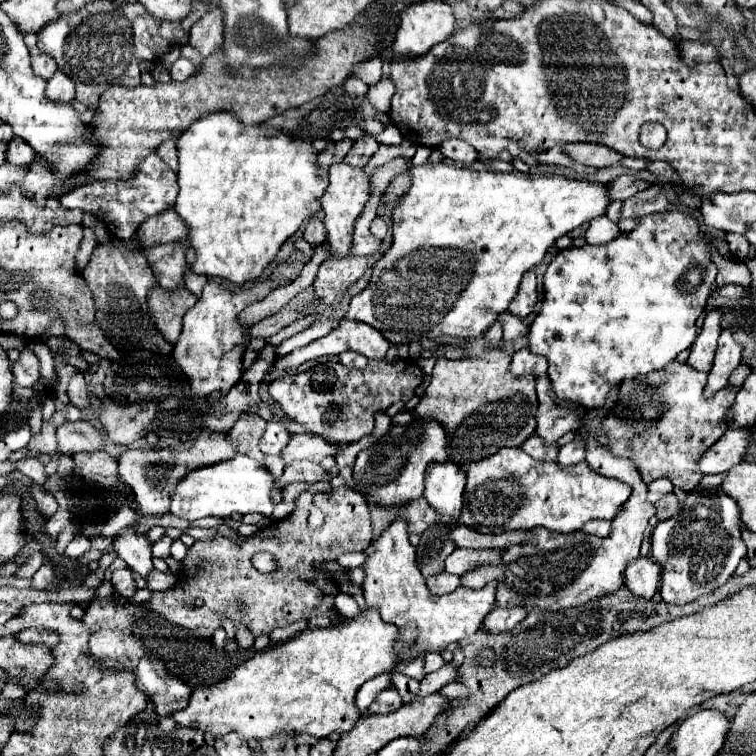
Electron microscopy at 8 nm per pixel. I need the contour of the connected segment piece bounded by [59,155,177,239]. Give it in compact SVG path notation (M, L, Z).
M149 155L139 163L137 173L127 181L93 181L89 185L81 185L59 197L63 207L79 207L81 211L93 213L99 217L113 237L131 239L137 231L137 225L145 221L145 217L157 215L174 206L177 198L177 177L175 173L157 157Z

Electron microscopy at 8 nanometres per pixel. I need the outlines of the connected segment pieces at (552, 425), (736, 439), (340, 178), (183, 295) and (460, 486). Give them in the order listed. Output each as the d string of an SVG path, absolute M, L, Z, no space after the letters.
M547 375L539 377L535 383L537 401L539 401L539 409L535 413L537 421L535 435L539 435L545 445L551 445L557 443L557 439L563 437L565 433L575 431L581 417L577 411L559 409L559 405L553 405L553 399L547 395L547 387L549 387L549 377Z
M727 429L699 459L699 471L703 475L717 475L727 473L733 465L741 463L741 453L745 453L745 445L749 445L749 435L751 433L741 433L741 429Z
M343 161L335 163L329 169L329 187L327 187L325 195L319 199L321 209L325 213L323 223L325 223L325 229L327 229L327 241L325 241L327 255L331 255L331 257L345 257L345 255L349 255L351 241L353 241L351 235L353 235L355 219L361 215L365 203L371 197L369 187L371 187L371 183L365 177L365 169L349 169L349 165L345 165Z
M155 285L149 291L147 299L149 299L147 303L149 303L151 321L161 331L165 341L175 345L181 335L183 315L195 305L197 297L185 287L179 287L175 291L165 291L163 287Z
M447 461L441 465L431 465L425 473L425 499L433 509L437 509L441 515L447 515L449 521L457 521L463 505L463 489L465 489L465 473L459 465Z

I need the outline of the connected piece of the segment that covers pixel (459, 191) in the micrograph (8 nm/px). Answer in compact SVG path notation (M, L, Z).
M425 163L425 165L409 165L407 169L411 181L409 181L409 189L407 193L399 199L397 207L393 207L391 211L391 219L393 219L393 245L385 251L385 255L373 265L373 275L369 285L357 293L351 299L351 307L347 311L347 319L355 319L355 321L363 321L371 327L375 327L377 331L381 331L385 335L385 339L389 343L413 343L419 341L421 337L429 337L429 339L437 339L441 335L449 335L461 341L471 341L481 337L497 319L499 313L507 311L509 301L515 297L519 281L523 277L525 271L529 271L533 265L541 263L541 259L545 257L547 249L561 237L567 235L571 229L579 227L585 221L591 221L599 215L605 215L609 201L607 195L607 185L601 183L591 183L591 181L577 181L577 179L567 179L567 177L551 177L551 175L543 175L543 177L535 177L529 173L493 173L493 171L473 171L467 167L455 167L455 165L447 165L447 163Z

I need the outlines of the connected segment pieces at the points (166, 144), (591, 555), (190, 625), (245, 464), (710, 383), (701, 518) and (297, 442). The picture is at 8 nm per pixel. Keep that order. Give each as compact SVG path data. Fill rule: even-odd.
M167 139L161 143L161 147L155 151L171 169L177 169L177 149L175 149L175 139Z
M581 421L577 429L577 439L585 445L585 461L587 465L605 475L617 477L625 481L631 489L631 497L627 499L625 509L613 519L611 531L607 537L589 537L585 533L549 533L545 527L531 529L531 537L525 543L509 545L501 549L501 561L497 565L481 565L473 571L463 573L461 587L481 589L485 583L495 581L495 605L497 607L525 607L561 611L567 607L579 607L593 599L601 599L605 595L615 593L623 585L625 567L639 557L639 547L643 541L643 533L647 529L649 519L655 515L655 507L647 501L647 485L641 479L641 473L633 461L627 457L613 455L605 445L597 443L595 437L589 435L589 427Z
M335 487L329 495L317 493L313 499L313 503L325 513L325 523L321 529L311 533L307 527L309 511L295 509L289 517L269 523L255 535L247 537L241 545L223 535L217 535L209 541L195 541L189 547L187 557L181 561L183 581L179 587L175 583L175 587L167 591L157 591L141 605L115 605L111 599L91 601L81 621L85 621L89 633L99 629L133 633L133 625L139 621L139 617L143 617L147 611L153 611L171 625L189 629L201 639L211 639L213 631L221 627L221 619L231 619L235 625L247 627L255 637L269 635L273 629L317 615L343 621L341 614L335 615L338 613L335 596L339 585L325 571L319 571L319 567L327 561L337 561L343 553L365 551L371 545L373 535L369 507L361 493L347 487ZM257 551L269 551L275 555L279 569L269 575L259 573L251 563L247 563L247 559L251 559ZM247 587L249 595L253 597L247 597Z
M235 455L233 459L219 461L201 469L195 469L187 473L177 487L171 493L171 513L195 521L201 517L229 517L233 513L261 513L265 517L273 515L273 501L271 501L271 489L275 485L275 477L259 467L251 457L247 455Z
M723 331L715 351L715 363L703 391L707 399L713 397L719 389L727 387L727 379L733 373L733 369L739 365L739 361L741 361L741 347L733 341L733 335L729 331Z
M721 491L687 493L685 503L679 513L669 521L659 521L651 537L651 559L661 565L661 599L673 605L685 605L695 601L699 595L711 593L721 587L737 569L739 561L745 557L745 543L741 541L739 509L731 497L725 497Z
M291 435L291 441L281 453L281 459L285 463L291 463L295 459L307 459L319 463L321 459L329 455L337 455L339 449L331 443L327 443L323 437L317 435Z

